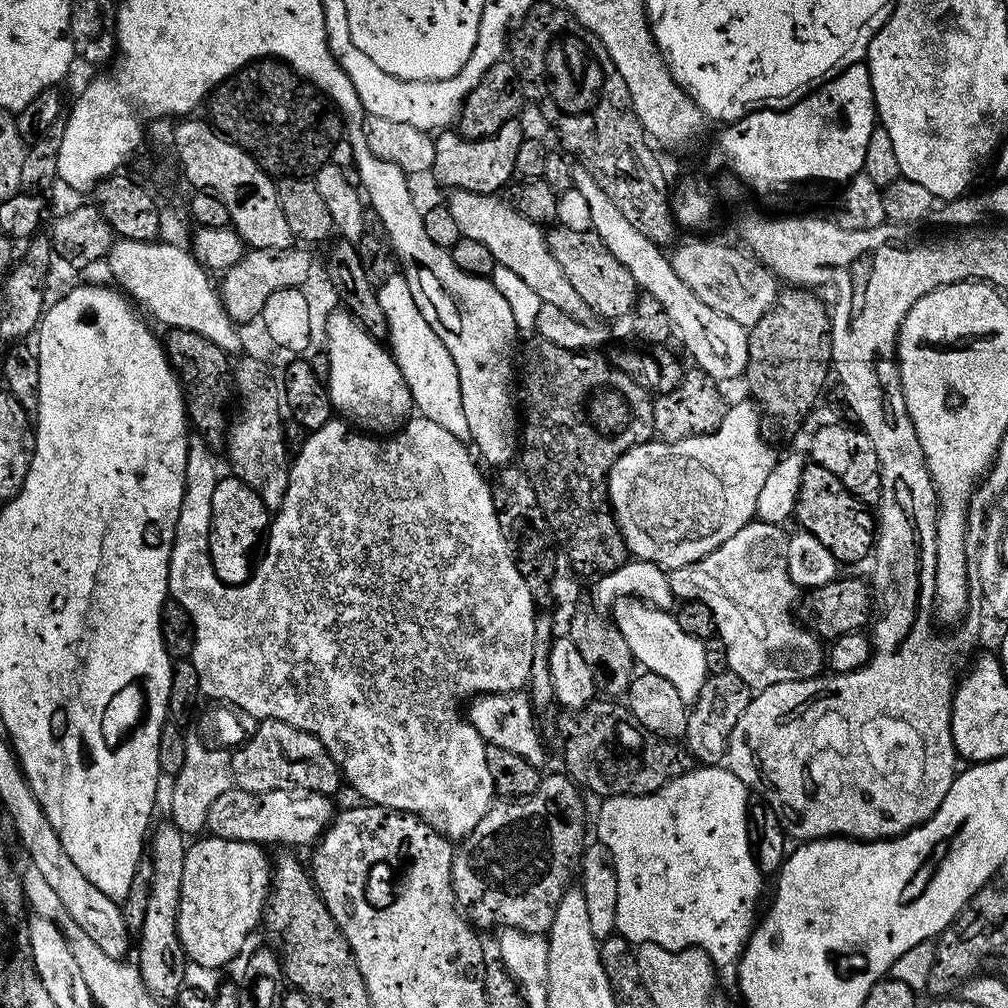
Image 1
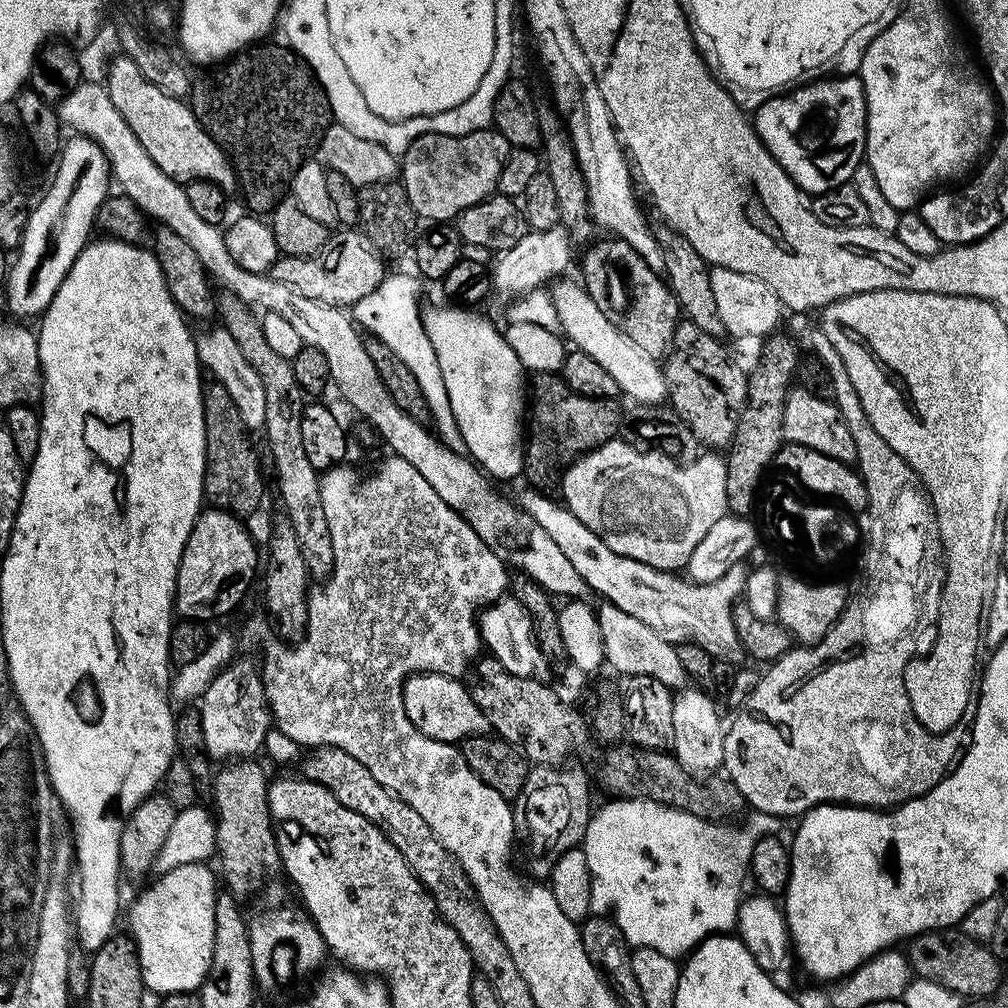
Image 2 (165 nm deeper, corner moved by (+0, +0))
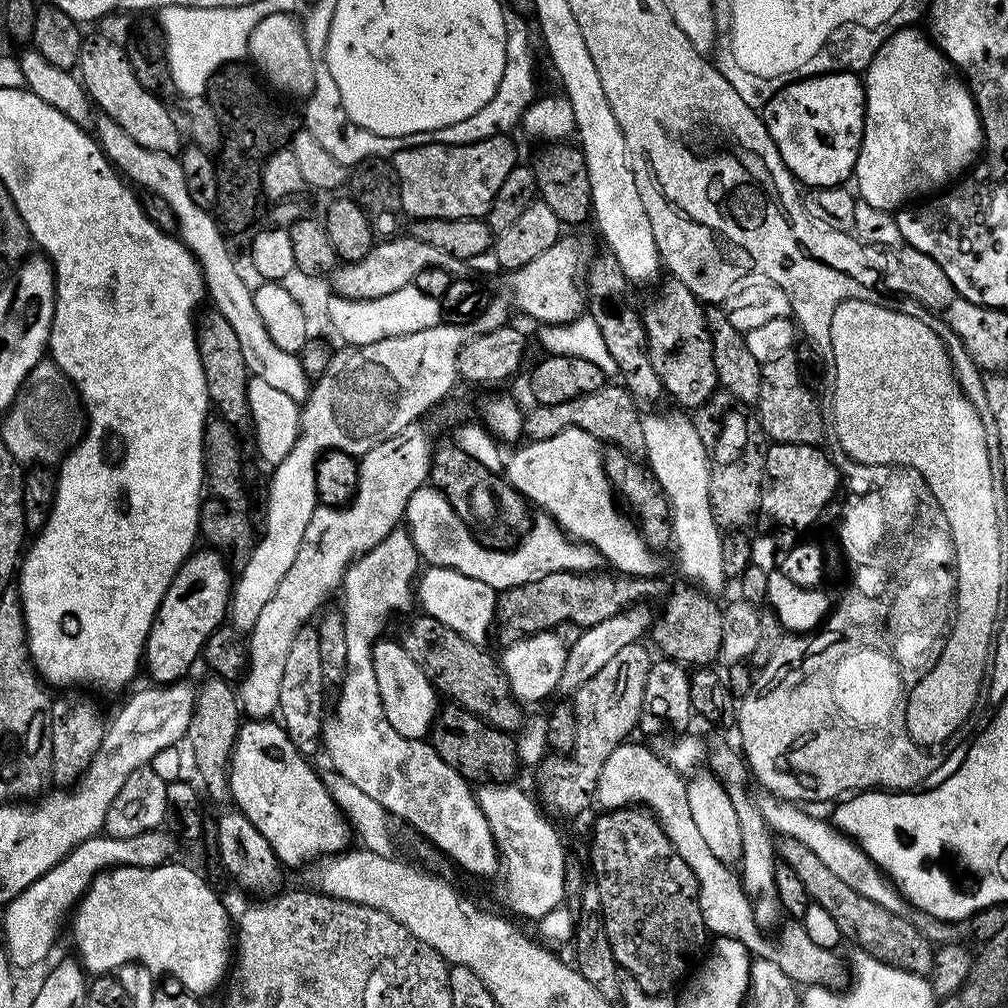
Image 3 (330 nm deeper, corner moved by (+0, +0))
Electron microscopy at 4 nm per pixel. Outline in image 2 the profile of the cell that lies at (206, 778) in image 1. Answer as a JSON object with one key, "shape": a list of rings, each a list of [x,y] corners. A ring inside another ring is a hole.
{"shape":[[[233,659],[221,669],[198,701],[201,714],[205,750],[213,761],[231,762],[252,758],[264,747],[264,739],[273,723],[264,693],[264,677],[252,660]]]}

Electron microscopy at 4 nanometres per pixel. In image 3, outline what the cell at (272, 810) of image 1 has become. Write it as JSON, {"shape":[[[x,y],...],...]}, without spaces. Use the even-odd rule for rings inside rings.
{"shape":[[[164,830],[138,834],[134,838],[97,834],[73,848],[70,855],[63,856],[49,872],[42,874],[42,878],[26,886],[26,890],[22,890],[22,894],[13,900],[7,901],[2,948],[7,953],[9,965],[19,970],[42,963],[56,944],[60,923],[63,920],[65,923],[66,917],[84,899],[84,893],[101,872],[113,868],[156,868],[160,864],[167,864],[173,859],[171,839],[173,837]]]}

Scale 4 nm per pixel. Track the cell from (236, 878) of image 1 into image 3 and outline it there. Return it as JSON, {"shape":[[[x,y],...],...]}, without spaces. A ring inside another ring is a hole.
{"shape":[[[169,862],[167,864],[160,864],[156,868],[113,868],[106,872],[101,872],[92,885],[89,886],[87,892],[84,893],[84,899],[79,906],[71,913],[70,924],[72,920],[72,940],[80,947],[78,959],[85,971],[88,974],[112,974],[120,968],[123,964],[128,964],[131,960],[140,960],[143,967],[146,967],[153,974],[161,976],[173,976],[177,980],[179,987],[183,991],[191,992],[194,996],[201,998],[207,997],[207,992],[212,992],[216,987],[221,987],[222,981],[225,979],[226,973],[230,968],[230,949],[234,944],[234,932],[230,927],[228,928],[228,912],[224,909],[222,901],[216,897],[216,892],[195,872],[192,868],[187,868],[184,864],[176,864],[177,862]]]}

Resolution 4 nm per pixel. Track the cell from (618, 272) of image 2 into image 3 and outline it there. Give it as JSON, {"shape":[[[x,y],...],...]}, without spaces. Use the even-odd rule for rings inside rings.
{"shape":[[[668,278],[660,288],[660,301],[643,309],[644,329],[648,335],[648,353],[654,372],[662,382],[664,392],[677,400],[679,407],[684,410],[701,408],[706,401],[718,391],[718,381],[714,370],[714,350],[710,346],[710,334],[704,317],[706,308],[702,301],[695,296],[682,282]]]}

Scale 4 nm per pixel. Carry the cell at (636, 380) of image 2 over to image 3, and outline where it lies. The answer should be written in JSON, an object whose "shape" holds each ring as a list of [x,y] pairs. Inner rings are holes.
{"shape":[[[675,411],[669,416],[643,417],[643,455],[646,457],[647,467],[668,499],[672,539],[681,570],[694,583],[701,584],[696,586],[705,593],[716,594],[712,592],[726,584],[726,577],[722,566],[722,529],[717,524],[710,506],[710,466],[706,446],[702,446],[702,438],[698,438],[698,430],[691,419],[683,411]]]}

